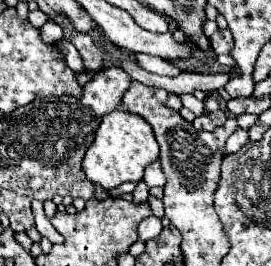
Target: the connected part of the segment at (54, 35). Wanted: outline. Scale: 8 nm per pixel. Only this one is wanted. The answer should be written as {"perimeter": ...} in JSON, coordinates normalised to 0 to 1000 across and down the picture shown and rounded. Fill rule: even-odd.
{"perimeter":[[[188,83],[188,90],[166,90],[166,98],[188,98],[188,113],[173,113],[173,105],[151,105],[151,143],[159,143],[166,158],[188,158],[188,165],[203,165],[203,158],[225,158],[225,150],[232,150],[232,113],[225,113],[225,98],[210,98],[203,83]]]}

